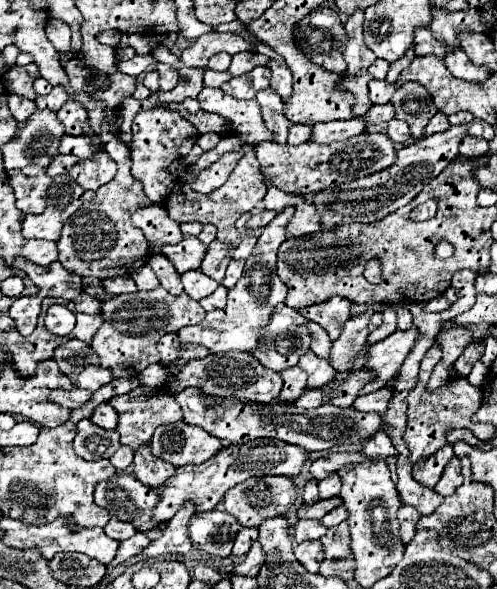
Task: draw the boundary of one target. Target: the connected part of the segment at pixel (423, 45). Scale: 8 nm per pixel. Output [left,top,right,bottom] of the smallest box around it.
[414,29,446,59]

